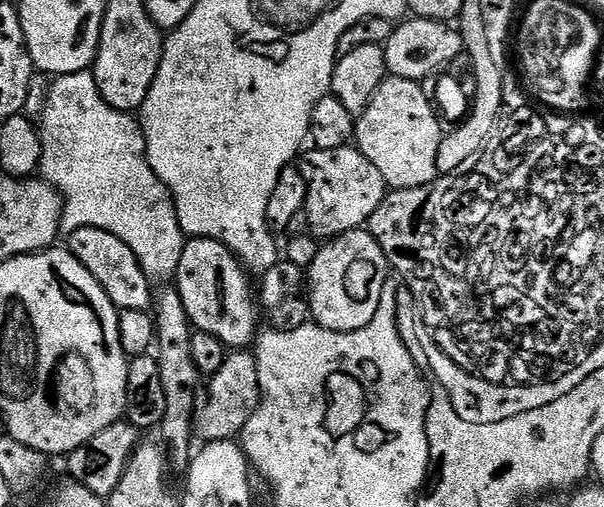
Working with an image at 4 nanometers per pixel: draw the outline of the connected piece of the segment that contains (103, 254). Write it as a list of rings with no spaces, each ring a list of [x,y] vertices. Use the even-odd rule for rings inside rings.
[[[82,228],[70,233],[69,240],[69,250],[78,258],[81,266],[85,266],[85,270],[97,278],[101,290],[105,290],[116,309],[146,312],[152,307],[153,285],[145,278],[133,250],[129,250],[129,246],[125,246],[117,234],[109,234],[109,230],[100,228]]]

